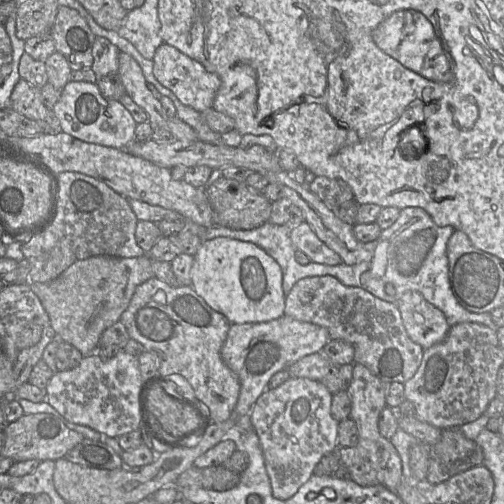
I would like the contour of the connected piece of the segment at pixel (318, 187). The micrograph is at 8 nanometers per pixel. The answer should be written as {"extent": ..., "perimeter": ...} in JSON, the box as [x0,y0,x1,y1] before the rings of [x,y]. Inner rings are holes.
{"extent":[308,176,354,211],"perimeter":[[[316,176],[308,189],[332,211],[337,211],[341,205],[354,199],[352,188],[339,178]]]}

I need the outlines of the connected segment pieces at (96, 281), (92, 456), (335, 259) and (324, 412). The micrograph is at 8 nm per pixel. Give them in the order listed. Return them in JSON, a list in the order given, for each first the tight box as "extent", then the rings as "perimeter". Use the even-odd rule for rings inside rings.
[{"extent":[28,254,153,356],"perimeter":[[[147,254],[131,258],[93,256],[76,261],[52,281],[28,284],[48,314],[56,337],[86,356],[96,351],[103,331],[120,319],[136,287],[153,277]]]},{"extent":[65,439,122,470],"perimeter":[[[85,439],[66,453],[65,459],[82,466],[115,470],[122,468],[121,457],[108,445]]]},{"extent":[290,222,343,265],"perimeter":[[[306,222],[291,226],[290,238],[295,249],[305,253],[311,262],[326,265],[343,263],[341,257],[322,242]]]},{"extent":[250,378,339,500],"perimeter":[[[289,378],[274,389],[265,390],[255,402],[250,418],[263,451],[266,470],[275,498],[286,500],[313,475],[319,460],[328,452],[339,448],[338,424],[331,415],[333,394],[322,383],[308,378]]]}]

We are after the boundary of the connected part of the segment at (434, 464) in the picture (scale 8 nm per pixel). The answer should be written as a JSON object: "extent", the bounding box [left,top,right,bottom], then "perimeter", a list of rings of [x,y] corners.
{"extent":[426,428,483,484],"perimeter":[[[459,428],[442,429],[439,440],[430,446],[426,480],[439,484],[450,477],[483,464],[481,447],[465,437]]]}

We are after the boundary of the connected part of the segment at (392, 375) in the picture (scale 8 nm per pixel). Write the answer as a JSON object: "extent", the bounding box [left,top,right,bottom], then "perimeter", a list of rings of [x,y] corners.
{"extent":[284,276,424,384],"perimeter":[[[311,276],[297,281],[286,296],[284,315],[325,327],[331,339],[350,343],[354,348],[354,363],[364,365],[384,383],[404,384],[414,376],[422,361],[424,349],[409,338],[396,304],[384,301],[363,288],[345,286],[333,276]]]}

